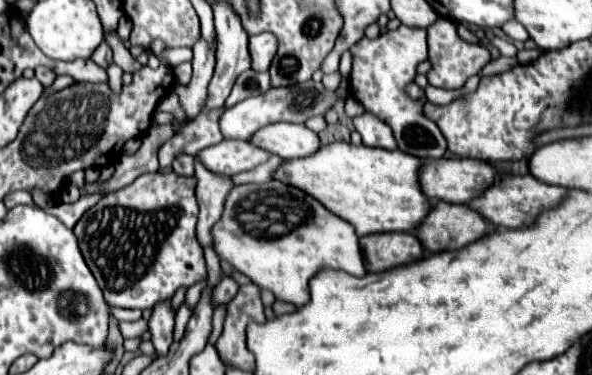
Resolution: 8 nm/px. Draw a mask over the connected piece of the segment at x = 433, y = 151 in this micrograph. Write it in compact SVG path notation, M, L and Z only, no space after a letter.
M399 25L395 31L385 31L375 39L363 37L351 49L351 95L365 107L367 113L385 121L397 139L401 151L421 159L441 159L447 151L447 141L437 125L425 117L423 103L407 95L405 87L415 81L417 65L427 59L427 31L419 27Z

